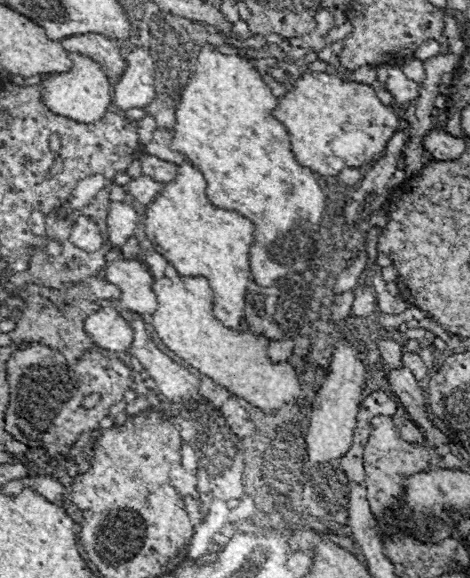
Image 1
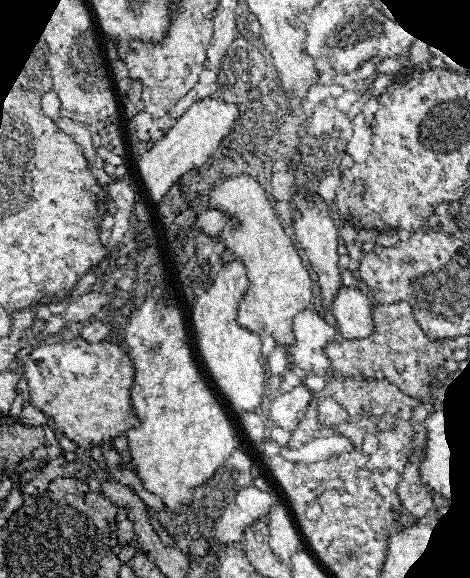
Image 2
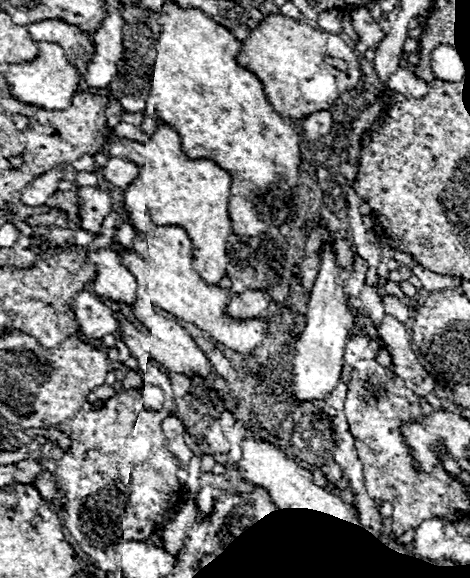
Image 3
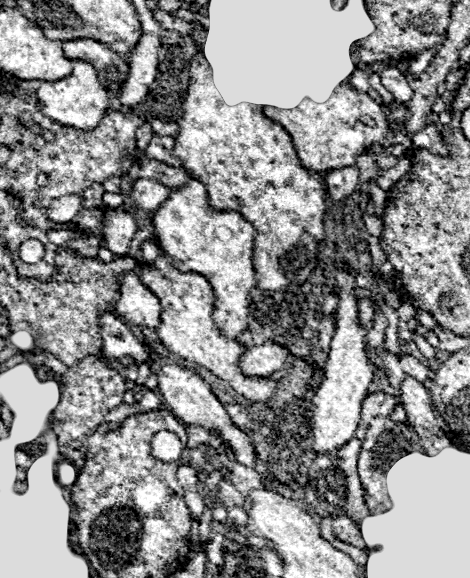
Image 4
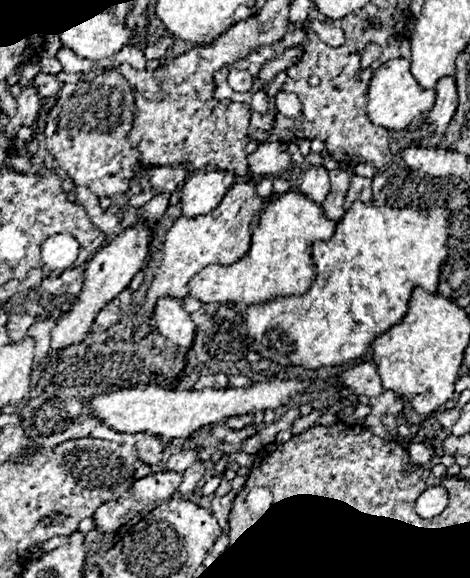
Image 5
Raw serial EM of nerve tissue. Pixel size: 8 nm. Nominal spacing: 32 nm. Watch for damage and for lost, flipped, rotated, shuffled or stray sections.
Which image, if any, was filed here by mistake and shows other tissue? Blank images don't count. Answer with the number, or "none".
none

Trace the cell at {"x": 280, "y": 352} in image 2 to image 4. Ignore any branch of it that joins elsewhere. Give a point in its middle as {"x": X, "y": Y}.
{"x": 149, "y": 253}

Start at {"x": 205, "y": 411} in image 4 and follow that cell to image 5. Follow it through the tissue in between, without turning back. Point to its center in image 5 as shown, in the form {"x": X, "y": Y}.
{"x": 111, "y": 269}

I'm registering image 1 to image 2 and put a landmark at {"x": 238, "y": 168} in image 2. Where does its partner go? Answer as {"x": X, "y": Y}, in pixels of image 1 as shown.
{"x": 280, "y": 409}

